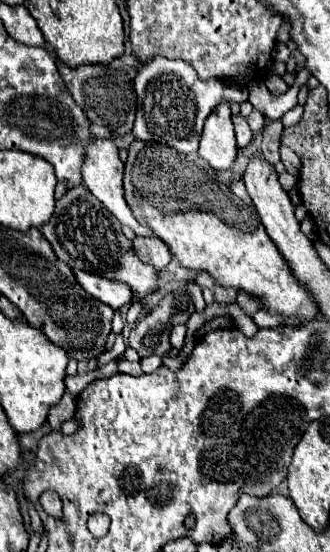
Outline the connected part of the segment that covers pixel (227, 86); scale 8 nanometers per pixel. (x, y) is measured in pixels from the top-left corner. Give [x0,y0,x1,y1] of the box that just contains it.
[134,57,248,153]

